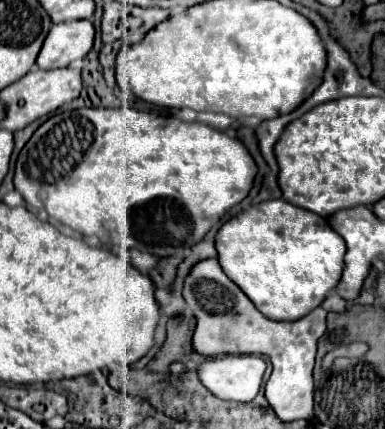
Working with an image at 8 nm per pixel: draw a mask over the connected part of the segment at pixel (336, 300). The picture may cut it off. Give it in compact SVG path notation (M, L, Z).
M330 293L330 295L326 297L326 303L322 303L322 305L324 305L326 311L336 311L336 313L342 313L342 311L348 309L346 301L344 301L342 297L338 297L338 293Z

